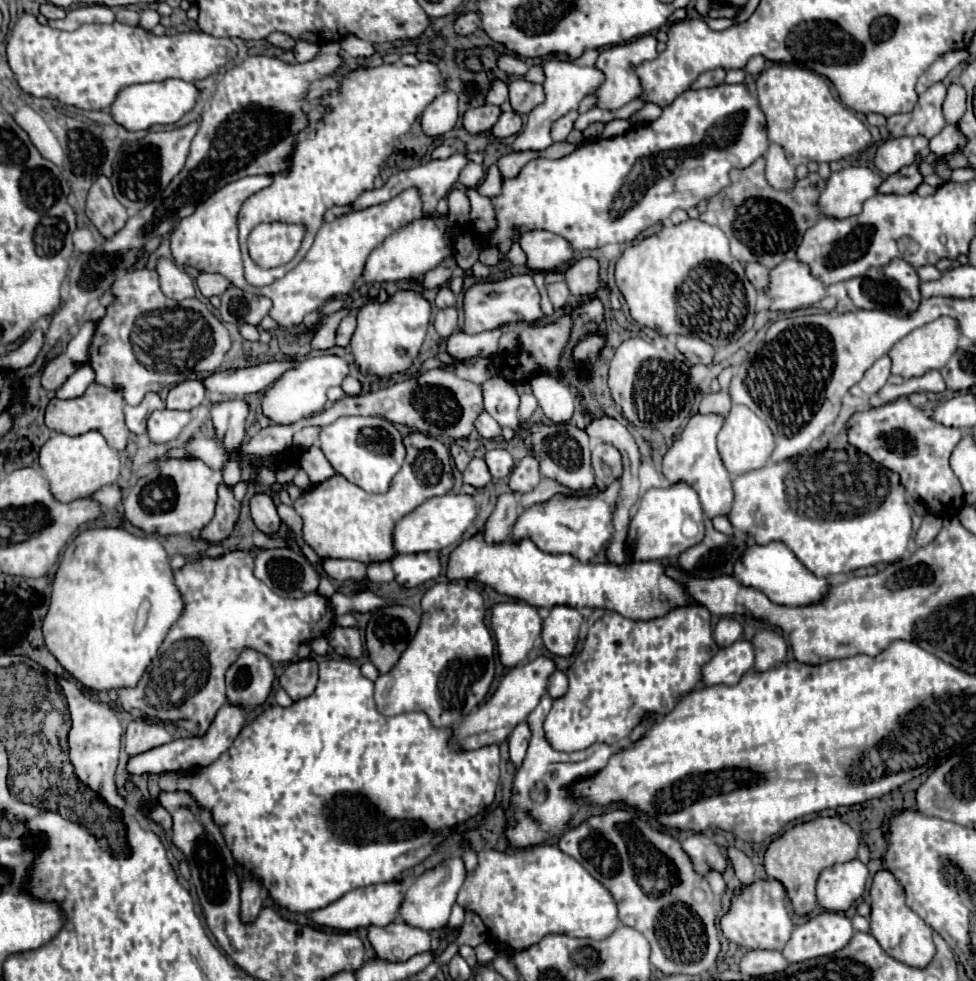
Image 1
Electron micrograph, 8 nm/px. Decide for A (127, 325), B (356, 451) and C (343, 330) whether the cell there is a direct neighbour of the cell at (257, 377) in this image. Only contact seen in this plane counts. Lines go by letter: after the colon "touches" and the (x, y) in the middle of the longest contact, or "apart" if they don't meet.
A: touches (211, 372)
B: apart
C: apart

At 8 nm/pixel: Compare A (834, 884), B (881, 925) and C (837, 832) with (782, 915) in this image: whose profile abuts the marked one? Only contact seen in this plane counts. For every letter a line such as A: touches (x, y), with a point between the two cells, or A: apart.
A: apart
B: apart
C: touches (786, 892)

